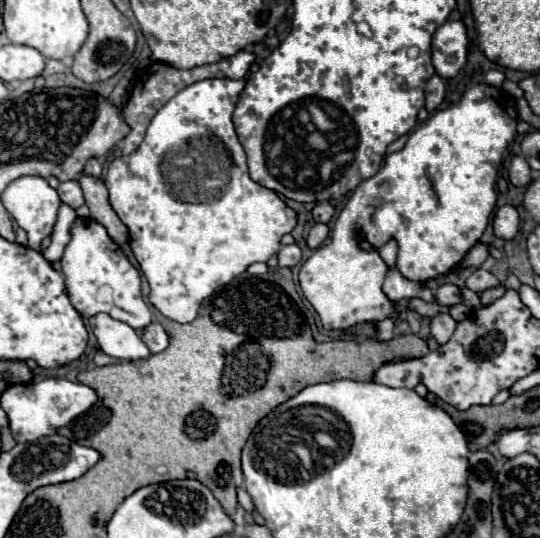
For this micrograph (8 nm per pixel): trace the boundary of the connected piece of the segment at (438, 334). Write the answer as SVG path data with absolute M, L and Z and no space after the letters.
M440 312L430 318L430 334L438 344L444 344L454 330L456 330L456 320L450 314Z

